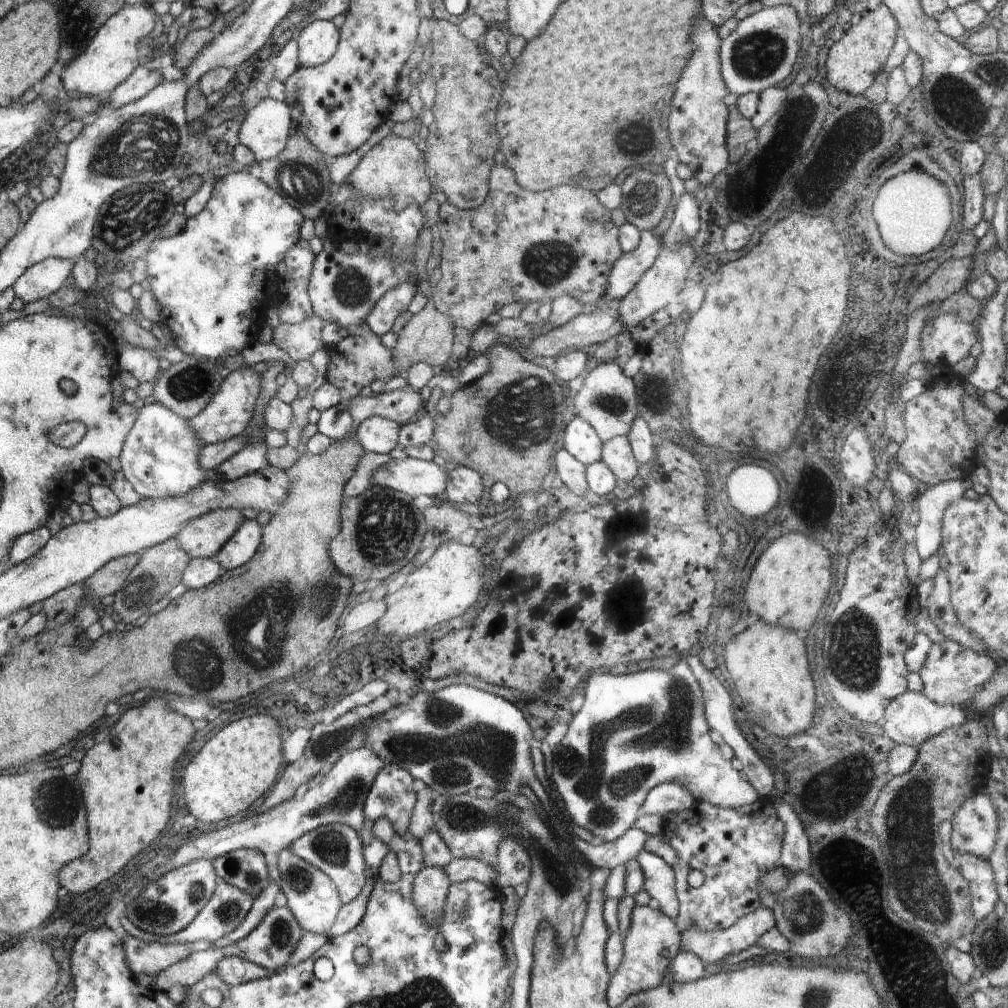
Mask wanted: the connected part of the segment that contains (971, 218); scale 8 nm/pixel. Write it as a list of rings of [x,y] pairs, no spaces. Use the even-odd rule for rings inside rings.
[[[979,173],[963,176],[964,199],[962,220],[964,229],[972,229],[983,219],[985,190]]]

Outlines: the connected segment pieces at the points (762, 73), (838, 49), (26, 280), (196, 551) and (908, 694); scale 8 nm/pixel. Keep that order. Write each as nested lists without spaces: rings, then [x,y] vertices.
[[[788,5],[762,7],[759,12],[738,21],[736,28],[721,40],[719,48],[721,75],[729,94],[739,97],[753,92],[759,95],[766,88],[782,82],[798,60],[802,38],[800,24],[797,10]]]
[[[880,3],[875,10],[866,11],[862,14],[858,24],[842,32],[840,40],[829,49],[826,80],[834,88],[847,94],[862,94],[872,86],[875,76],[881,72],[898,32],[900,31],[896,19],[884,3]]]
[[[45,258],[17,278],[13,286],[15,296],[24,304],[52,296],[67,282],[73,272],[73,264],[70,259]]]
[[[218,509],[188,523],[174,538],[193,557],[213,557],[236,536],[245,520],[240,509]]]
[[[907,690],[890,701],[880,724],[884,728],[884,736],[893,740],[896,745],[910,745],[918,748],[925,740],[940,734],[943,730],[960,726],[965,719],[968,717],[964,706],[943,705],[928,698],[923,691]]]

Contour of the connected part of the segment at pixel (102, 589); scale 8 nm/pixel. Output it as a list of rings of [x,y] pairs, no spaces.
[[[142,552],[110,560],[83,582],[84,591],[90,597],[98,596],[100,599],[115,594],[141,560],[141,554]]]

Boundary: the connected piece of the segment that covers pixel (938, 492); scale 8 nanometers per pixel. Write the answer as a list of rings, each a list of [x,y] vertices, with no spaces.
[[[967,478],[947,480],[914,497],[920,515],[920,522],[915,526],[915,543],[922,561],[940,548],[943,514],[948,506],[964,496],[970,486],[971,482]]]

